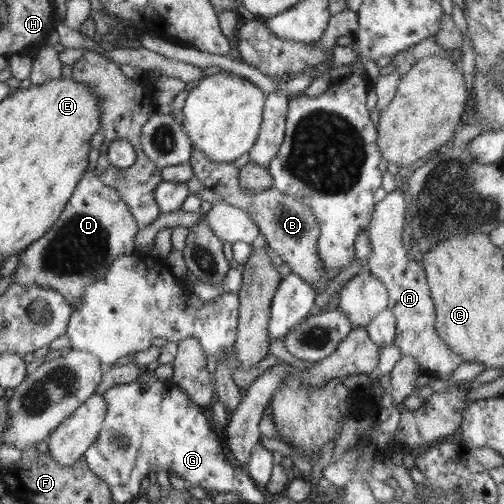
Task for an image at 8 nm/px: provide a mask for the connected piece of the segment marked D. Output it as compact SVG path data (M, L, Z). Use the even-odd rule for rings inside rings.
M93 167L78 181L72 197L52 228L20 253L13 282L57 290L71 304L81 305L83 290L98 277L104 277L116 257L132 255L139 226L128 206L113 186L104 184Z

